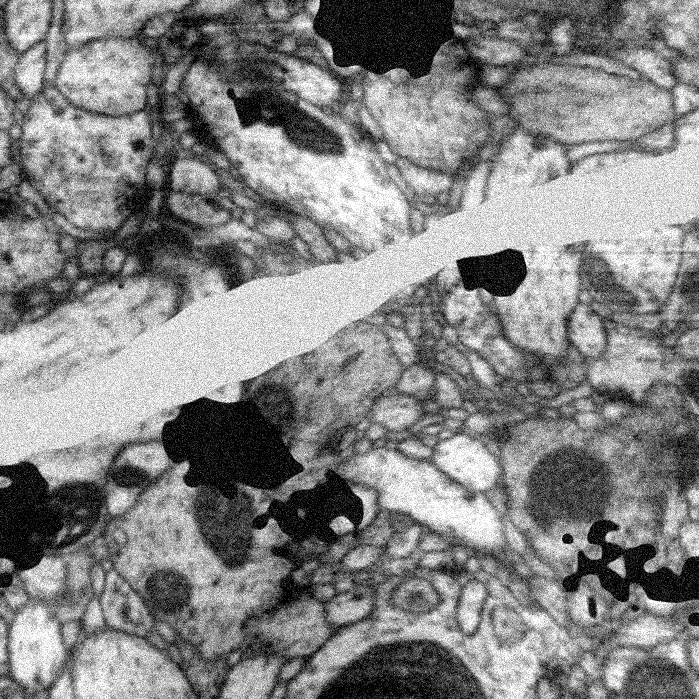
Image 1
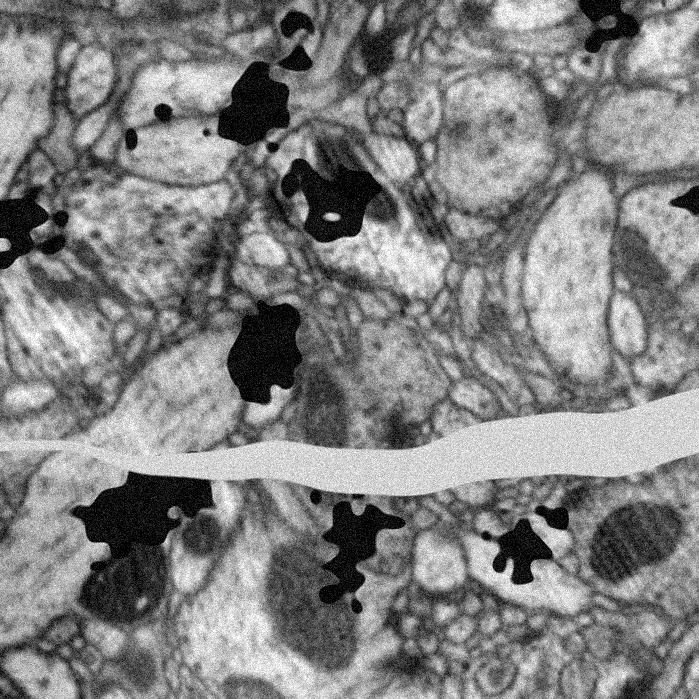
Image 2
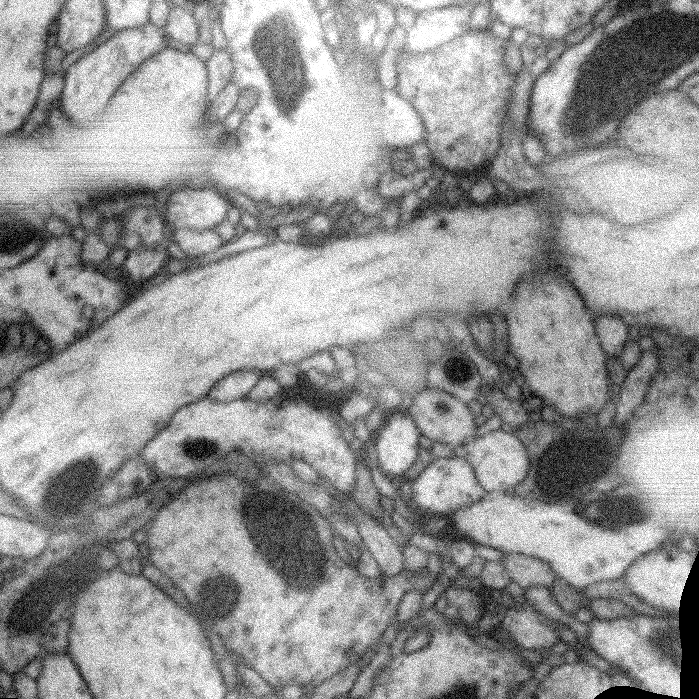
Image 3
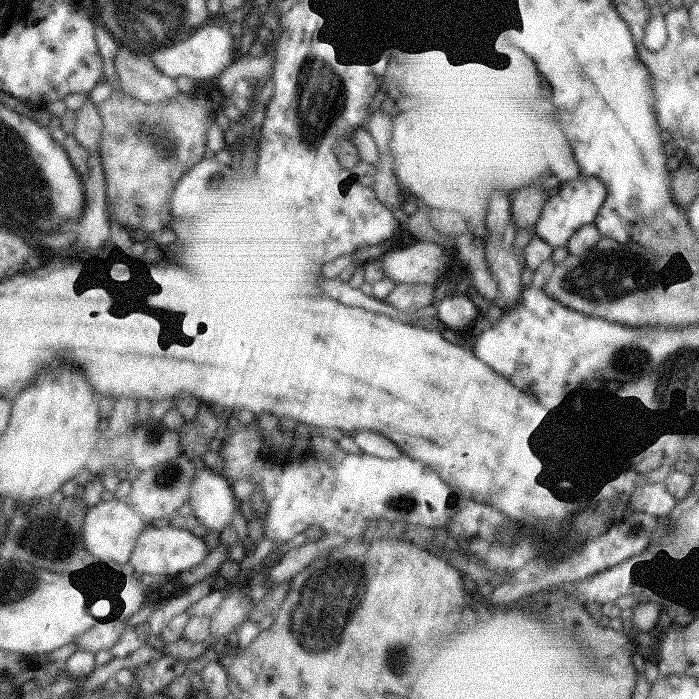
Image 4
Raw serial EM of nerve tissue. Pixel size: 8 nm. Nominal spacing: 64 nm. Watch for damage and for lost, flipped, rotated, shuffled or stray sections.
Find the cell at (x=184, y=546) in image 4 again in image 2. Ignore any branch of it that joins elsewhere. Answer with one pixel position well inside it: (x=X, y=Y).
(x=488, y=523)

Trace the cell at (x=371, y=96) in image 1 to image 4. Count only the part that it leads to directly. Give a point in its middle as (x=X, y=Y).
(x=144, y=148)

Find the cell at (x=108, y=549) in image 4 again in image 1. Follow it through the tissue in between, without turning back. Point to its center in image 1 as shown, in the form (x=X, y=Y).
(x=465, y=459)

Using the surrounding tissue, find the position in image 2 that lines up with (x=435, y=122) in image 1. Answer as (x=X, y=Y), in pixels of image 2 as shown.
(x=498, y=174)

